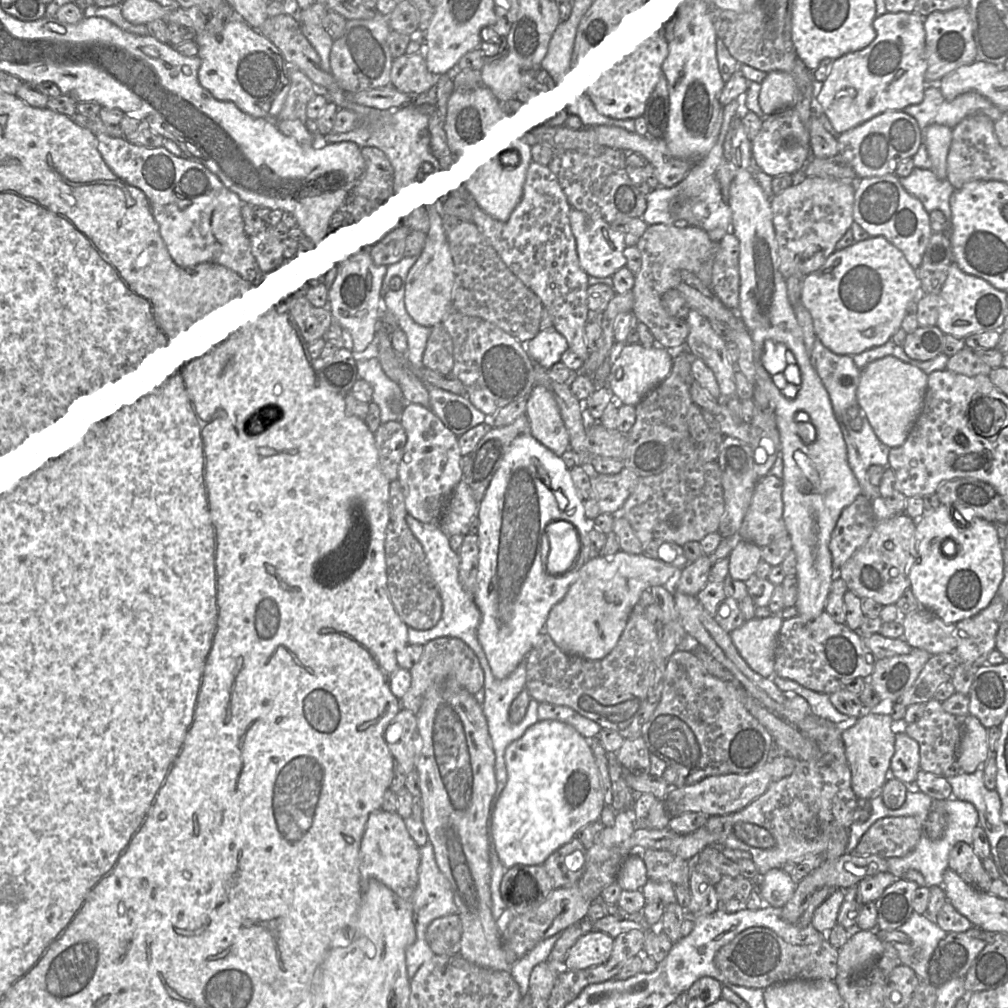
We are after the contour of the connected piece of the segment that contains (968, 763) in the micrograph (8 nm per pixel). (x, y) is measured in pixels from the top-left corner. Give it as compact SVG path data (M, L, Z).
M970 714L965 717L957 755L957 762L964 773L974 773L980 764L988 760L987 732L978 718Z

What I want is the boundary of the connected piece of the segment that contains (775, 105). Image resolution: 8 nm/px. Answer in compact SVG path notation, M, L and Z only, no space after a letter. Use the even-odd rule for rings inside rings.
M784 71L768 72L761 83L759 106L765 115L794 105L797 85L793 76Z

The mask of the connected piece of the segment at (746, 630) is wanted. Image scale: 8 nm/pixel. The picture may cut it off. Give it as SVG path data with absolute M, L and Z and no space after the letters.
M754 617L730 632L730 637L749 667L765 678L774 675L775 648L784 619Z

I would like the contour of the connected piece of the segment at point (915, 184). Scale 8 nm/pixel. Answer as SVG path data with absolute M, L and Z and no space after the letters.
M916 168L909 176L899 178L902 187L917 198L930 214L933 210L941 211L947 220L946 234L950 232L951 209L950 197L955 191L950 182L936 177L931 169Z

